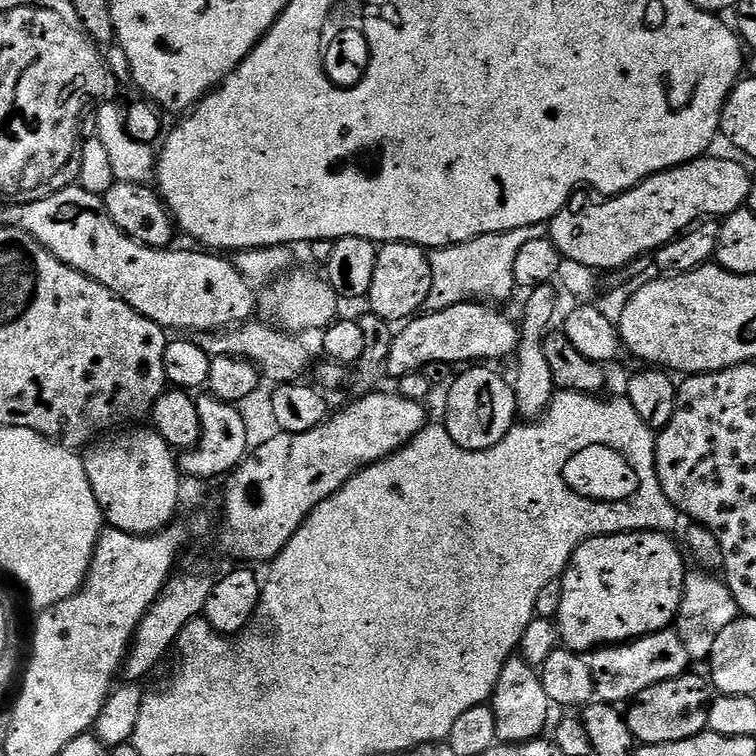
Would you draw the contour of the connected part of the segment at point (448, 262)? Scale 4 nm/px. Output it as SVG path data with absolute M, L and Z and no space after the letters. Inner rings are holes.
M535 224L522 226L518 230L486 232L483 236L461 244L431 249L428 261L432 267L432 285L430 298L426 298L423 311L437 312L465 302L496 302L492 300L510 299L512 292L517 291L514 262L518 259L522 246L526 246L526 242L534 242L534 238L545 236L545 225Z

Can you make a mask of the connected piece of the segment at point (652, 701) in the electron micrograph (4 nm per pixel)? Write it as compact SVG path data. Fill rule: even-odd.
M685 674L658 682L631 701L626 708L626 719L632 731L633 741L641 745L669 744L686 738L694 738L708 727L708 705L710 684L700 676Z

